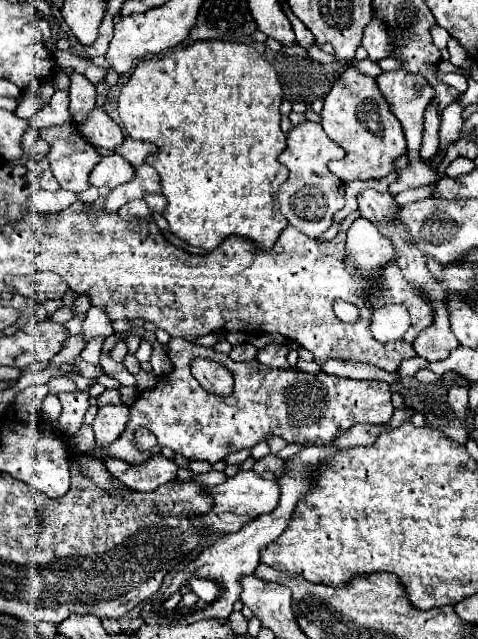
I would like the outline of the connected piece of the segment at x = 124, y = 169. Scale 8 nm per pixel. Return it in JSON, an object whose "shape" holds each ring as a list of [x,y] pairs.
{"shape":[[[117,152],[103,158],[91,172],[91,184],[101,188],[117,188],[121,184],[127,184],[135,178],[135,168]]]}

